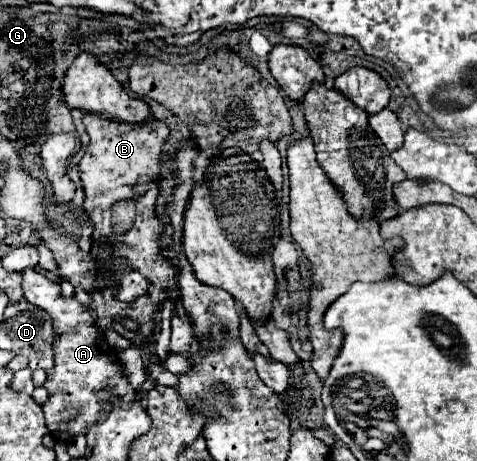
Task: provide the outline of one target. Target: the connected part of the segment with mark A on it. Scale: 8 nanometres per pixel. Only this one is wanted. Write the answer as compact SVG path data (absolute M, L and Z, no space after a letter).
M29 269L23 273L23 291L25 291L25 299L31 305L39 305L53 319L55 363L51 369L45 371L47 373L45 389L49 393L49 399L43 405L43 411L45 411L47 427L51 429L55 441L69 443L69 439L83 435L87 433L89 427L97 425L101 421L99 413L113 411L113 405L97 397L99 391L107 389L113 397L119 399L119 405L123 409L129 409L133 405L137 391L125 379L123 365L119 361L117 351L107 345L103 331L99 331L93 325L93 315L75 297L65 299L61 295L61 285L57 281L51 281L39 271Z

